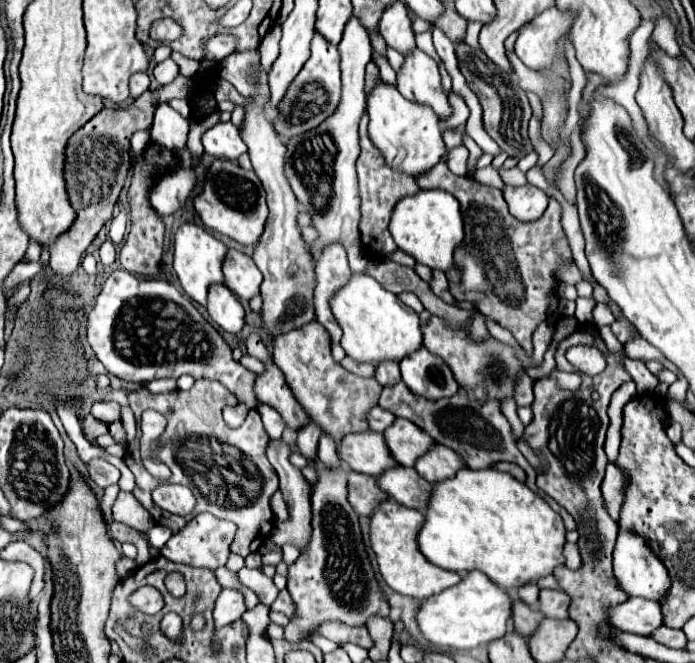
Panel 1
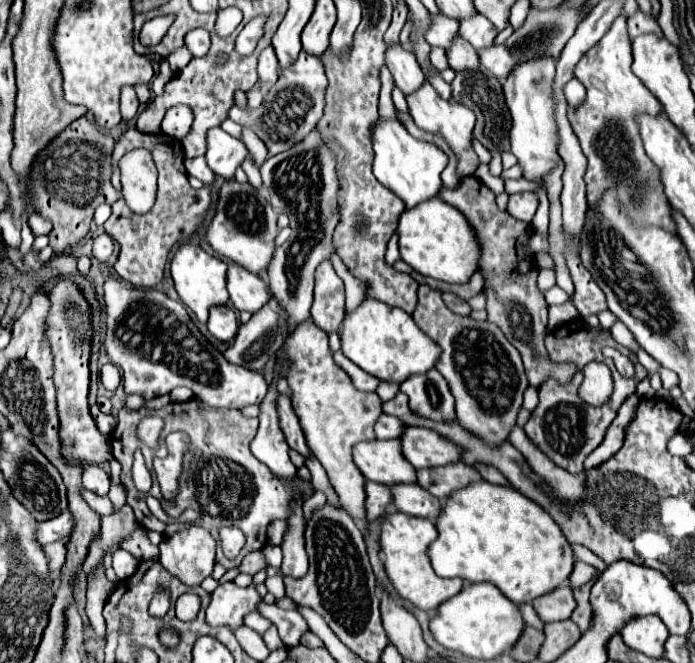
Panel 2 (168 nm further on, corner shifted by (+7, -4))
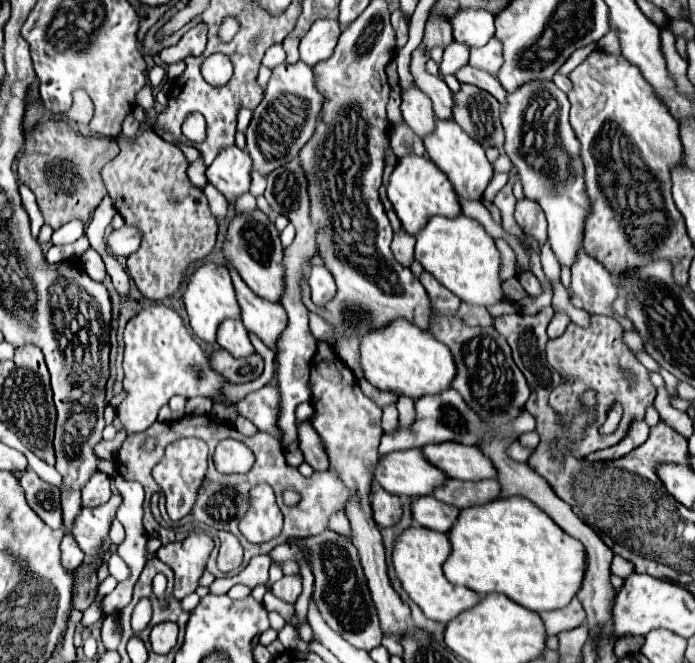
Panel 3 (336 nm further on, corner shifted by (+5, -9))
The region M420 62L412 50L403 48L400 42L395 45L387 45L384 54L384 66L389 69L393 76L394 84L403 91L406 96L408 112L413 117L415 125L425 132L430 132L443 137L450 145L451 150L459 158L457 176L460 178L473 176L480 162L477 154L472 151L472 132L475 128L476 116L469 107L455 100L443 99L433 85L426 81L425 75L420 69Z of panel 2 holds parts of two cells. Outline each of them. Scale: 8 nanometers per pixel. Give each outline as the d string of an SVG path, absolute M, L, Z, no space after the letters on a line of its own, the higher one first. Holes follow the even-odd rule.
M400 42L386 46L384 66L389 69L391 76L393 76L394 84L397 84L397 87L403 91L405 96L416 92L416 89L421 88L423 81L426 81L420 65L414 52L403 48Z
M423 81L420 89L406 96L408 112L413 117L415 125L425 132L430 132L443 137L443 140L450 145L451 150L459 158L457 176L460 178L473 176L480 162L477 154L472 151L472 132L475 128L476 116L469 107L455 100L443 99L429 81Z

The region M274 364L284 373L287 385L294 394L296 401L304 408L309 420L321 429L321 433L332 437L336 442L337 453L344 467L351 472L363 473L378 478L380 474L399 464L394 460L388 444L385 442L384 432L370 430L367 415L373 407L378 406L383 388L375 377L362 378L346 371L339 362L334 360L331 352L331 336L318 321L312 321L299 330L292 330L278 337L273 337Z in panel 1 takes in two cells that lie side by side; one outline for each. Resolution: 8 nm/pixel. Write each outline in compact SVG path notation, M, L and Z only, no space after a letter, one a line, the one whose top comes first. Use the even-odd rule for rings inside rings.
M312 321L299 330L292 330L278 337L273 337L274 364L284 373L287 385L294 394L296 401L304 408L309 420L312 420L321 429L321 433L332 437L337 446L343 437L352 433L369 431L367 415L373 407L378 406L383 388L375 377L362 378L346 371L339 362L334 360L331 352L331 336L318 321Z
M369 430L348 434L337 448L344 467L351 472L378 478L384 471L399 466L385 442L384 432Z

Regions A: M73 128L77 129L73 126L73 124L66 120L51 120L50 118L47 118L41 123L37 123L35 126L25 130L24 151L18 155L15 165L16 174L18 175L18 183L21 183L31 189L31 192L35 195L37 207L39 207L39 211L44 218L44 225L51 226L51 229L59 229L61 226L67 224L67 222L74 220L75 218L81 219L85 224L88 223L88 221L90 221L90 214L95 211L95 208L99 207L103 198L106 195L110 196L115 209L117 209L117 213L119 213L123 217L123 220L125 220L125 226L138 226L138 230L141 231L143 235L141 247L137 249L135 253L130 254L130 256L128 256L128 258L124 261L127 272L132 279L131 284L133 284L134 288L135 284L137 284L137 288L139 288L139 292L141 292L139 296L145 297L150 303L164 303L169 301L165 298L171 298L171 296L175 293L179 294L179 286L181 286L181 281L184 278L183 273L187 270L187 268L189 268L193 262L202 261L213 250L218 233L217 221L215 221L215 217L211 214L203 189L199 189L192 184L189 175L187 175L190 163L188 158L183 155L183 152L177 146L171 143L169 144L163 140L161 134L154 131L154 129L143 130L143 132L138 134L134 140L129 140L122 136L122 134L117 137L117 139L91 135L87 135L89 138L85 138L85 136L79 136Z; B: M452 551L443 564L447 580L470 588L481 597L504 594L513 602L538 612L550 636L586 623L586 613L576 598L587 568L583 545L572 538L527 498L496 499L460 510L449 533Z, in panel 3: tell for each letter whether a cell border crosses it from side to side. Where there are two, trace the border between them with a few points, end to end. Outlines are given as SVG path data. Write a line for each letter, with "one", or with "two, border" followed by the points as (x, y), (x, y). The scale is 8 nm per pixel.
A: two, border (116, 139), (119, 151), (99, 172), (108, 194)
B: two, border (575, 597), (560, 608), (540, 613)

